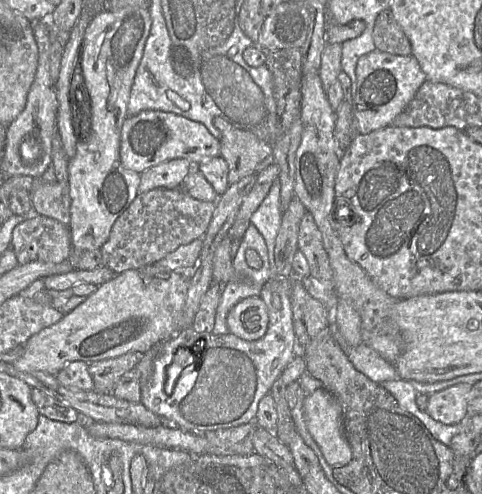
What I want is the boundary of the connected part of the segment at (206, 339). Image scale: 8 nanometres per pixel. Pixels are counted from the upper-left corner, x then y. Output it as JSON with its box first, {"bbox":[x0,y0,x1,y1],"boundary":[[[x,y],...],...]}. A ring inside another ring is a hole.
{"bbox":[140,179,298,432],"boundary":[[[277,179],[250,218],[251,224],[266,242],[272,266],[272,277],[258,295],[268,309],[266,334],[261,339],[246,341],[231,332],[223,335],[200,334],[188,327],[160,344],[152,376],[141,387],[140,402],[162,417],[168,425],[190,432],[206,432],[255,421],[259,401],[270,393],[276,379],[298,352],[291,298],[282,290],[280,283],[280,278],[286,277],[277,275],[274,263],[276,237],[283,213],[280,193],[281,183]],[[274,293],[281,298],[282,306],[279,310],[272,304]]]}

